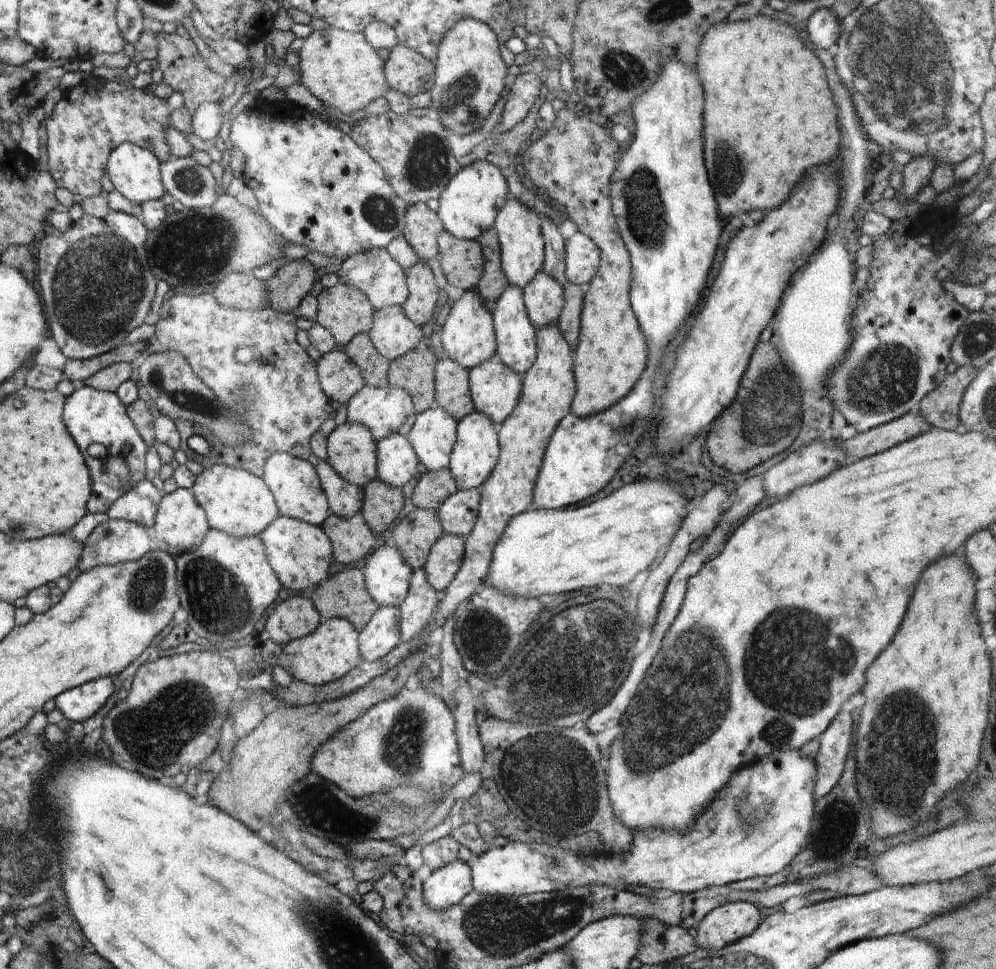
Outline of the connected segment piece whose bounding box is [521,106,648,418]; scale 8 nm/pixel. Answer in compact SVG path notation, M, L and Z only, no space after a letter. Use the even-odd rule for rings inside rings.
M565 106L556 111L556 119L549 125L547 132L537 141L529 142L524 147L522 162L523 174L526 174L537 192L548 194L568 210L568 219L577 226L599 248L600 260L596 276L589 282L590 288L583 298L581 310L581 329L578 344L573 355L573 373L575 374L575 395L571 404L571 412L580 418L600 414L614 406L632 392L634 384L641 378L642 370L648 362L648 344L644 334L640 332L638 320L630 302L631 258L620 233L613 214L611 200L611 176L616 170L618 143L606 128L596 126L588 116L580 116L572 108Z

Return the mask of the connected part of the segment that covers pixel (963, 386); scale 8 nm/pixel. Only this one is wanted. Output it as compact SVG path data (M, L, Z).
M960 366L919 402L919 414L932 427L955 431L961 423L959 408L968 385L979 373L974 366Z

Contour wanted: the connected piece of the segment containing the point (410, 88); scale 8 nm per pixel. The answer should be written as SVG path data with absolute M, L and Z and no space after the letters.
M397 44L385 61L384 78L390 89L411 97L432 88L436 78L435 63L419 52Z

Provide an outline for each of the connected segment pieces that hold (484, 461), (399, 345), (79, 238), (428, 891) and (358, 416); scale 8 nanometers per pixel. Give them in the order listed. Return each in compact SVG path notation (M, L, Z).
M476 410L457 421L456 444L452 449L449 460L449 471L460 490L480 489L488 480L499 457L498 427L481 412Z
M400 305L375 309L368 333L376 350L389 361L426 344L421 327L408 320Z
M111 210L104 218L84 213L60 236L45 233L42 237L37 262L38 284L44 308L48 308L50 336L66 358L88 360L112 351L118 344L122 345L126 334L144 322L156 288L146 274L140 274L146 266L134 266L136 258L142 258L144 264L146 230L147 226L138 217Z
M457 857L432 871L422 883L422 898L428 908L442 910L458 904L473 890L470 863Z
M365 384L347 403L347 420L364 424L376 441L390 435L408 436L415 423L416 414L411 396L402 388L390 385L378 388Z

